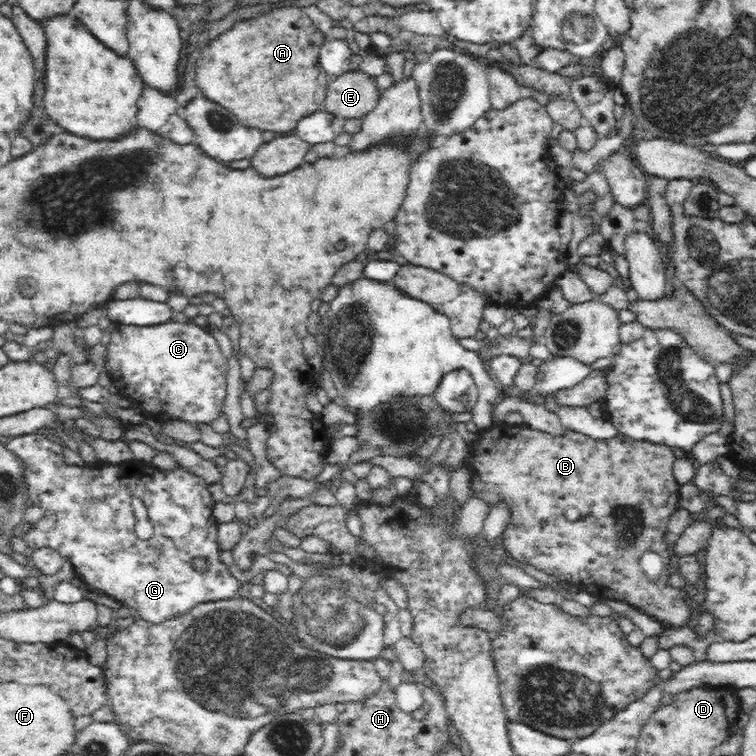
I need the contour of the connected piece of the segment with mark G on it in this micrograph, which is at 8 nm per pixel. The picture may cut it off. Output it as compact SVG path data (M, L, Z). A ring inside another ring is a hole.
M44 431L12 436L12 438L8 440L6 446L11 449L12 452L15 452L16 455L20 455L20 457L24 457L24 459L28 461L28 483L30 483L30 492L28 492L28 495L30 495L30 502L31 505L38 505L44 510L44 517L34 525L35 527L32 531L26 535L22 535L22 538L34 549L38 549L42 546L50 546L58 550L64 557L68 557L73 564L76 575L97 591L114 597L119 600L119 602L123 603L124 607L133 607L134 610L137 610L140 617L148 619L148 621L160 621L169 617L172 613L186 612L194 608L198 603L228 598L229 596L234 596L238 592L241 586L240 580L238 580L238 578L234 576L234 572L230 572L230 568L220 560L221 553L218 551L218 546L216 545L218 524L213 516L215 502L212 500L210 490L208 490L209 484L204 481L202 476L198 476L198 474L186 470L184 466L179 464L174 468L162 470L156 466L142 464L138 460L126 461L118 464L97 460L88 467L86 467L86 465L69 465L63 461L63 447L59 444L56 446L56 442L48 435L44 435ZM132 496L137 496L144 500L144 504L146 504L146 508L148 508L148 522L152 522L152 528L154 528L154 532L152 532L150 538L140 538L140 536L136 534L137 520L130 502ZM196 560L202 560L204 564L208 564L208 568L198 568L198 566L196 566Z

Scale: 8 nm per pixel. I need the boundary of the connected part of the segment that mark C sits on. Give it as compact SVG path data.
M184 318L160 326L117 324L110 331L105 362L107 375L119 387L121 394L129 399L130 406L139 410L142 416L208 424L223 410L227 395L228 359L220 352L210 331Z

